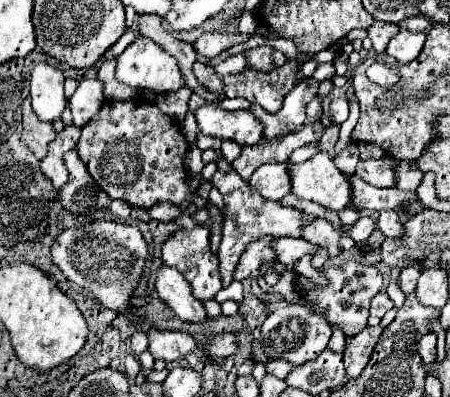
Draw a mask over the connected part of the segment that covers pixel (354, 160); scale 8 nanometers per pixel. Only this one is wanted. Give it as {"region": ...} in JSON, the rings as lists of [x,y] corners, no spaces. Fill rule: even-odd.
{"region":[[[349,141],[349,145],[339,153],[335,155],[335,165],[345,173],[345,175],[353,175],[355,171],[355,165],[359,163],[359,153],[357,153],[357,145],[353,141]]]}

